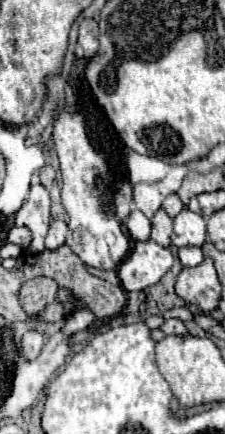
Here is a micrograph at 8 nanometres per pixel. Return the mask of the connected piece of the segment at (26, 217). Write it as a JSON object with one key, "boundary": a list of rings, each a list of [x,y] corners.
{"boundary":[[[42,184],[30,188],[28,200],[16,212],[16,226],[28,226],[32,230],[30,252],[38,254],[44,250],[44,236],[50,222],[50,196]]]}

